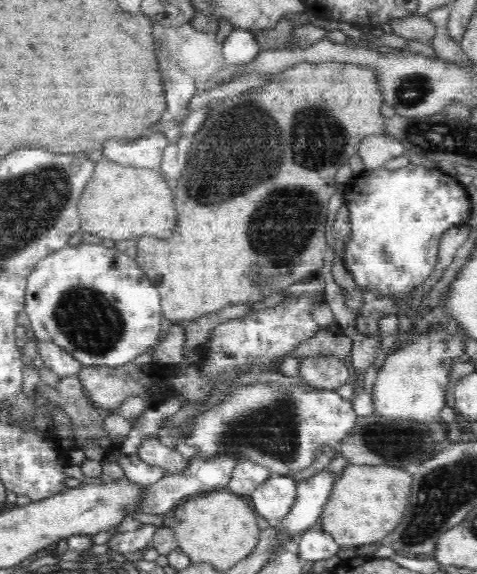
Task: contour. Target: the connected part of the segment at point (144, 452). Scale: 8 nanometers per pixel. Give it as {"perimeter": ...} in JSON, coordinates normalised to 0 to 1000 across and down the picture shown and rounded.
{"perimeter":[[[310,763],[294,770],[285,789],[306,808],[340,817],[344,828],[382,824],[398,805],[398,800],[386,798],[369,782],[356,782],[331,763]]]}

